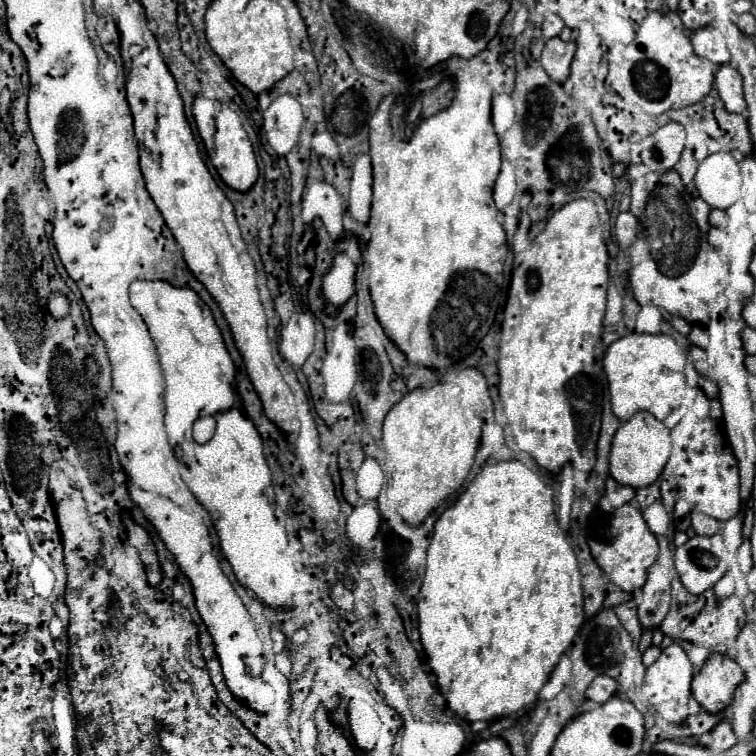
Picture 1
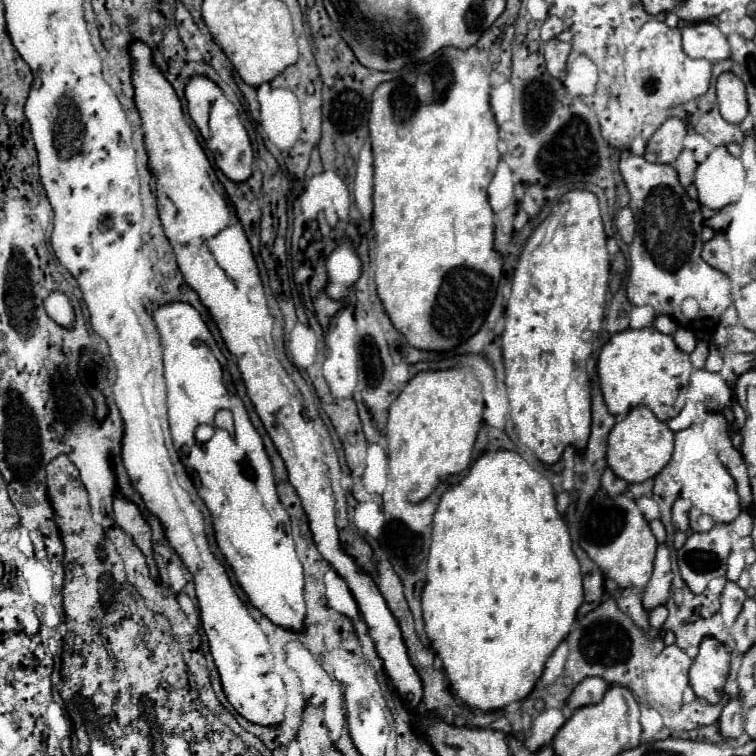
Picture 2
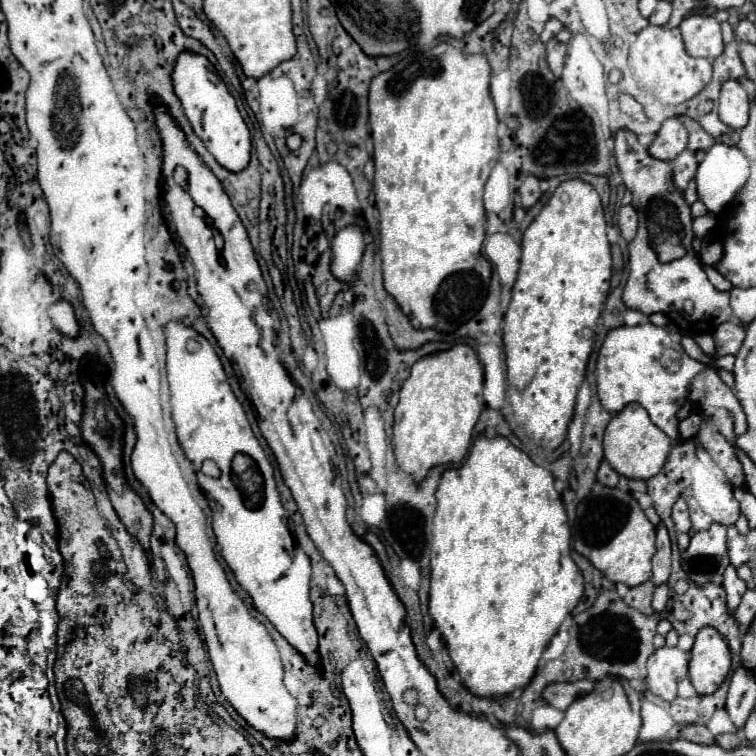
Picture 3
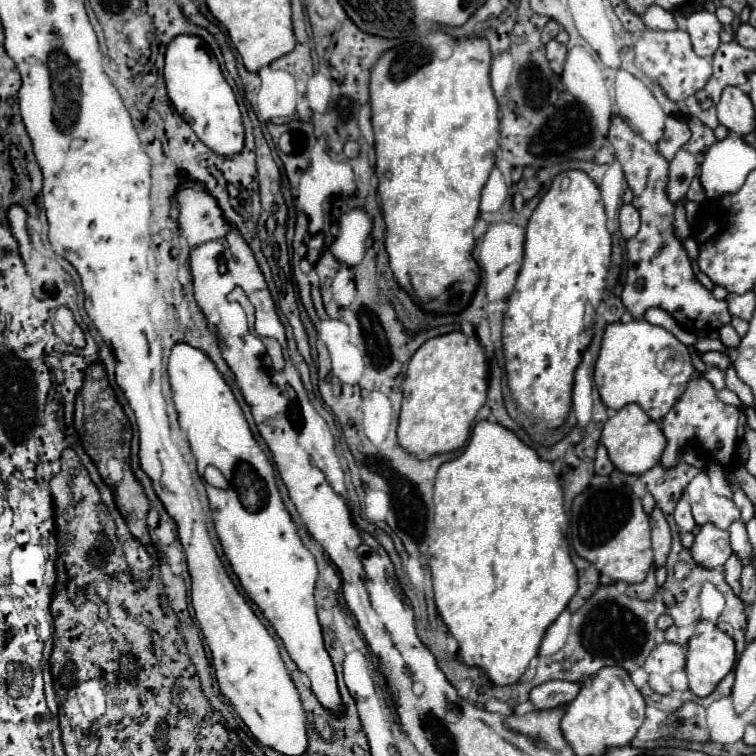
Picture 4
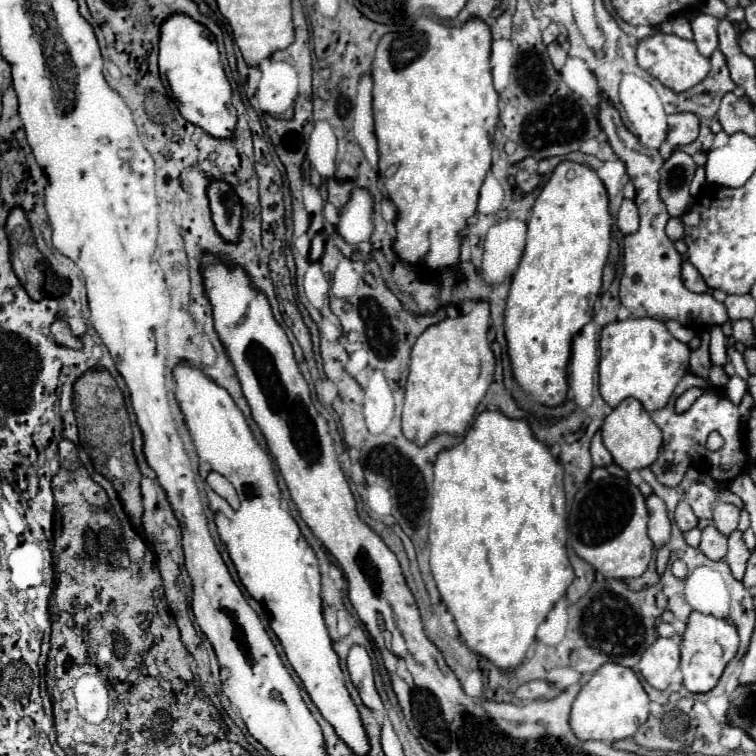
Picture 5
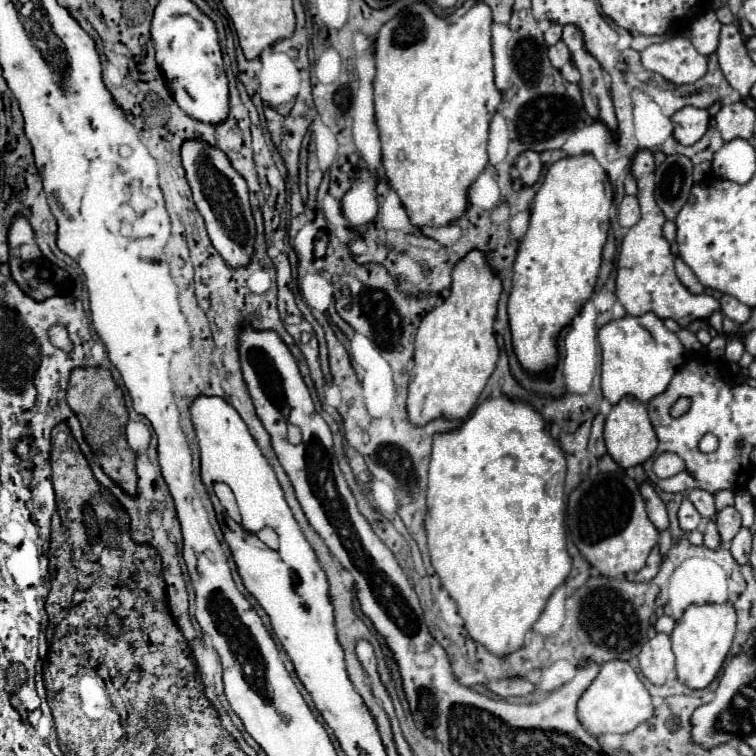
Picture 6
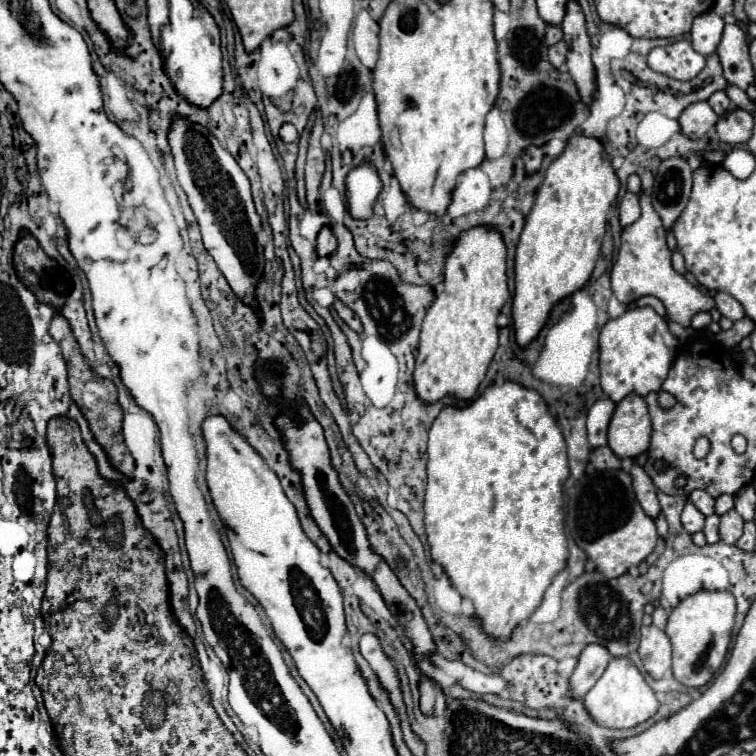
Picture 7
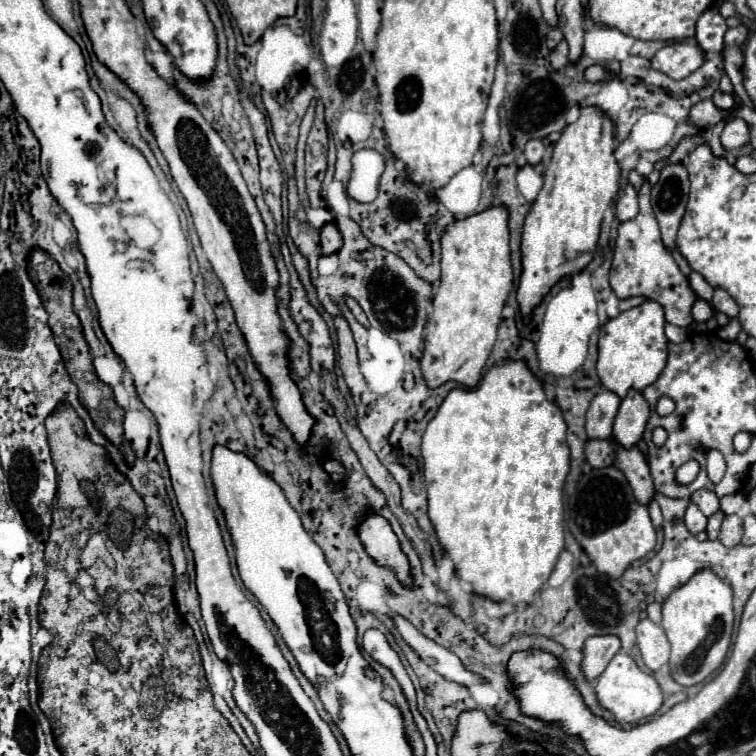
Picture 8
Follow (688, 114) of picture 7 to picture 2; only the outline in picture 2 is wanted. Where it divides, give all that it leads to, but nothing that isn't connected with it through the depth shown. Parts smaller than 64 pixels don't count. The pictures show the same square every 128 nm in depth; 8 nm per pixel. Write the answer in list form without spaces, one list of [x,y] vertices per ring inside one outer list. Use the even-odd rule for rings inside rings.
[[[668,118],[648,140],[644,158],[656,164],[672,164],[682,152],[684,136],[686,136],[686,122],[680,118]]]

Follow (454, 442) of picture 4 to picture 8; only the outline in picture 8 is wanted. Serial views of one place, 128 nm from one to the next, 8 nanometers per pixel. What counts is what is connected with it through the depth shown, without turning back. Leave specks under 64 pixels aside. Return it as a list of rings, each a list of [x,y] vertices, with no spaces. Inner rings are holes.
[[[490,206],[480,214],[456,220],[446,226],[442,238],[442,278],[440,288],[432,302],[432,314],[426,324],[424,356],[422,356],[422,374],[430,388],[436,388],[448,380],[474,388],[480,382],[482,368],[490,356],[490,350],[496,342],[498,324],[502,320],[502,308],[508,300],[508,294],[514,286],[514,274],[510,264],[510,246],[508,246],[508,212],[498,206]]]

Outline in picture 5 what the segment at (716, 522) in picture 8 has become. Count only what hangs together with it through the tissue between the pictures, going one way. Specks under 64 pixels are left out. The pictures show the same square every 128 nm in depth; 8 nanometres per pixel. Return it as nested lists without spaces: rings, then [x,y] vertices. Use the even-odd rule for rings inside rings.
[[[708,524],[702,530],[702,542],[700,542],[700,550],[710,558],[710,560],[722,560],[726,556],[726,542],[728,538],[724,534],[720,534],[716,530],[714,524]]]

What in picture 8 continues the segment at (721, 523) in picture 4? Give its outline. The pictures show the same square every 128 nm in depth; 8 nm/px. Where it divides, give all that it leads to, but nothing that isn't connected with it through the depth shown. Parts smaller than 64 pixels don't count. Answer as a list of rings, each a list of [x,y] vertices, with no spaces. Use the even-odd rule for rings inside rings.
[[[732,514],[732,516],[726,516],[724,522],[722,522],[722,528],[720,528],[720,542],[728,548],[740,544],[742,540],[742,534],[744,534],[744,528],[742,528],[742,518]]]

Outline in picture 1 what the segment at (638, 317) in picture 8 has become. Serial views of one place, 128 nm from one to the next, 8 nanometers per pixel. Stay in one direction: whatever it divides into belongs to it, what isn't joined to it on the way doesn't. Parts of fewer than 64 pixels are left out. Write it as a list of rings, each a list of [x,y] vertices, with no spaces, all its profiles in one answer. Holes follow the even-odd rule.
[[[628,332],[626,336],[614,340],[602,360],[614,416],[626,420],[636,410],[648,410],[656,418],[664,420],[682,402],[682,392],[686,390],[686,362],[686,348],[662,332]]]

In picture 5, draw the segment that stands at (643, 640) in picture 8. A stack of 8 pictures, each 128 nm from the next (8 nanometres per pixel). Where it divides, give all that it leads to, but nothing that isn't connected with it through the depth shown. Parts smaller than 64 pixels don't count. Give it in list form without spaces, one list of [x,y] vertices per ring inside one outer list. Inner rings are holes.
[[[658,638],[644,650],[638,662],[640,674],[656,690],[664,690],[670,684],[672,672],[680,664],[680,644],[672,638]]]

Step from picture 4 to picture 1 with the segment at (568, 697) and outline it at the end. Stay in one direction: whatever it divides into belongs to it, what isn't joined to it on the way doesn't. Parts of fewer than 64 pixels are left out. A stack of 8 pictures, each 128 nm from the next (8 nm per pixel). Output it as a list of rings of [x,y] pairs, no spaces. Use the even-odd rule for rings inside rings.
[[[596,676],[590,686],[586,688],[586,700],[594,702],[594,704],[602,704],[606,702],[612,694],[616,692],[616,682],[610,676]]]

